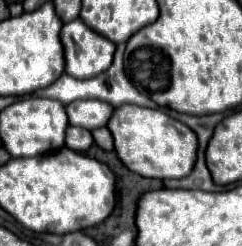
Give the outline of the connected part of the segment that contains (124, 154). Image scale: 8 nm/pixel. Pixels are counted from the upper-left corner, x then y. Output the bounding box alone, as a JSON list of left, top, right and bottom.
[107,105,197,179]

